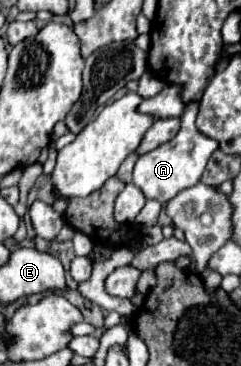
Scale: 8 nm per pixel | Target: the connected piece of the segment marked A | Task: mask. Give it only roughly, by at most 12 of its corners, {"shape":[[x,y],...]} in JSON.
{"shape":[[197,101],[179,133],[141,155],[133,183],[171,201],[201,181],[219,147],[195,127]]}

